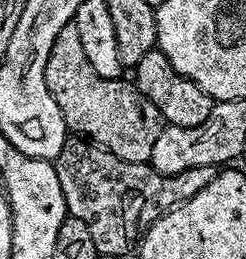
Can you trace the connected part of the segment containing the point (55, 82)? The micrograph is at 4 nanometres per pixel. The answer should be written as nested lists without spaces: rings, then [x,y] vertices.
[[[73,22],[64,26],[57,35],[46,67],[46,81],[49,92],[56,99],[56,104],[60,108],[61,114],[64,115],[69,131],[85,137],[97,144],[99,148],[106,148],[124,162],[150,163],[152,150],[156,146],[156,138],[160,138],[164,127],[160,110],[156,110],[156,106],[152,106],[152,102],[148,102],[148,98],[144,98],[144,94],[140,94],[138,87],[129,79],[100,78],[100,74],[96,74],[96,70],[92,70],[92,64],[88,62],[88,58],[84,58],[84,46],[81,45],[80,36]]]

